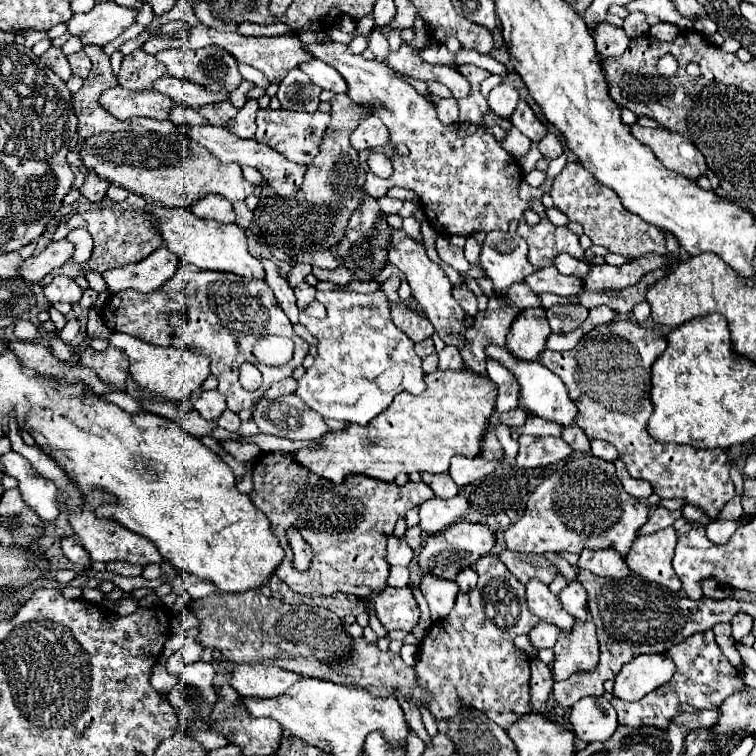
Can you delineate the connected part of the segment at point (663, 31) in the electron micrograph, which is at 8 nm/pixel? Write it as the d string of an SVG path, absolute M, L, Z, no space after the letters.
M660 22L656 26L650 28L650 36L656 38L656 40L662 40L662 42L670 42L678 36L680 28L676 24L670 24L670 22Z

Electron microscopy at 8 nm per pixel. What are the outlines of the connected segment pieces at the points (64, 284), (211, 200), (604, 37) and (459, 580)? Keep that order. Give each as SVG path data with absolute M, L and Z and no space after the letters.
M56 276L52 284L44 288L44 296L48 298L50 304L56 304L56 302L76 304L82 296L82 288L68 276Z
M210 194L210 196L204 196L202 200L198 200L198 204L192 206L192 212L198 218L214 218L224 224L230 224L236 218L230 200L226 200L224 196L218 196L218 194Z
M602 22L594 30L594 40L596 40L596 50L600 58L610 58L610 56L620 56L626 48L630 38L622 28L616 28L608 22Z
M466 568L456 576L456 584L460 586L460 592L470 592L476 584L476 572L472 568Z

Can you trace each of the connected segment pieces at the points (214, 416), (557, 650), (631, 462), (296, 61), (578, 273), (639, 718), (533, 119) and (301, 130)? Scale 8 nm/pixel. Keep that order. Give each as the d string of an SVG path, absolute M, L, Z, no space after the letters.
M196 390L192 392L190 396L194 408L200 412L202 418L206 420L218 420L222 416L222 412L226 410L226 402L224 402L224 396L218 392L218 390L212 390L212 392L204 392L204 390Z
M586 610L586 624L574 624L570 632L560 632L554 646L552 674L554 680L566 680L576 670L592 670L598 664L598 638L590 612Z
M614 318L612 322L602 324L600 328L594 328L592 332L588 332L578 342L578 346L568 352L544 350L540 354L540 362L548 370L558 374L562 378L562 382L566 384L568 396L580 410L576 424L586 432L586 436L590 440L606 440L612 446L616 446L620 452L620 458L624 460L628 474L632 478L648 480L660 498L680 498L686 504L702 508L710 520L716 520L720 516L720 510L724 508L724 504L728 500L732 500L736 494L734 484L728 476L728 470L730 470L728 452L722 448L702 450L702 448L690 448L686 444L658 444L646 432L648 418L654 412L654 406L650 400L650 388L652 388L650 372L652 372L652 364L658 360L658 356L664 350L666 350L666 334L660 328L644 328L638 322Z
M196 26L188 30L184 48L202 48L202 46L220 46L224 50L228 50L238 62L250 64L254 68L258 68L260 72L266 74L266 78L270 82L280 82L286 72L290 72L290 68L304 64L306 60L312 60L310 52L306 52L304 44L300 42L298 34L290 32L290 34L282 34L282 36L270 36L270 38L250 38L250 36L242 36L236 32L220 32L214 28L206 28L206 26Z
M558 254L558 256L552 260L552 264L558 268L558 272L562 272L562 274L566 274L566 276L584 278L584 276L590 272L590 268L586 266L586 262L576 260L576 258L568 256L568 254Z
M712 630L686 638L682 644L672 646L666 654L676 664L676 672L674 672L672 680L637 702L626 702L613 697L610 702L614 704L614 710L617 712L618 724L628 724L628 726L648 724L648 726L656 726L656 728L666 728L670 724L670 720L676 716L678 704L686 702L698 710L700 708L718 708L722 704L722 700L726 700L734 692L740 692L742 688L746 688L746 684L742 682L740 670L736 670L728 662L728 658L722 654L718 642L714 640Z
M520 100L514 114L510 116L510 122L522 132L526 134L530 140L542 140L546 136L546 126L544 122L534 114L534 110L528 106L526 100Z
M258 110L256 118L258 130L256 130L256 140L262 144L270 144L270 148L276 148L276 152L282 152L282 156L288 156L288 160L294 160L298 164L308 164L316 154L318 146L322 140L324 130L330 124L330 114L322 112L296 112L296 110Z

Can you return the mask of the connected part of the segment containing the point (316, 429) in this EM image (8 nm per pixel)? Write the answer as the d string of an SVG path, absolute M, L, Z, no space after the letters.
M296 394L278 400L262 398L254 408L252 420L260 432L288 440L320 440L328 432L322 416L312 408L306 408Z

